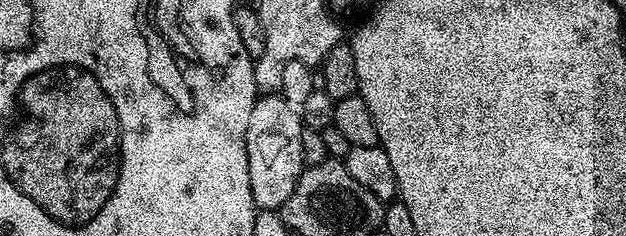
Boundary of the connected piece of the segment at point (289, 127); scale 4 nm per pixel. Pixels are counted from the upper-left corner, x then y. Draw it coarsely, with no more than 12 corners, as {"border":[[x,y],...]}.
{"border":[[280,95],[247,127],[251,195],[279,210],[305,168],[305,126]]}

